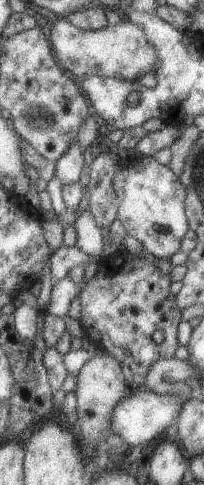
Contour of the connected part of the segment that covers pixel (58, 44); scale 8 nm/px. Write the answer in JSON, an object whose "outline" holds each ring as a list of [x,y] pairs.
{"outline":[[[124,17],[117,24],[97,31],[78,28],[62,18],[53,24],[49,43],[60,66],[70,70],[79,80],[88,75],[98,75],[135,81],[148,72],[155,72],[157,54],[153,44],[149,42],[141,26]]]}

